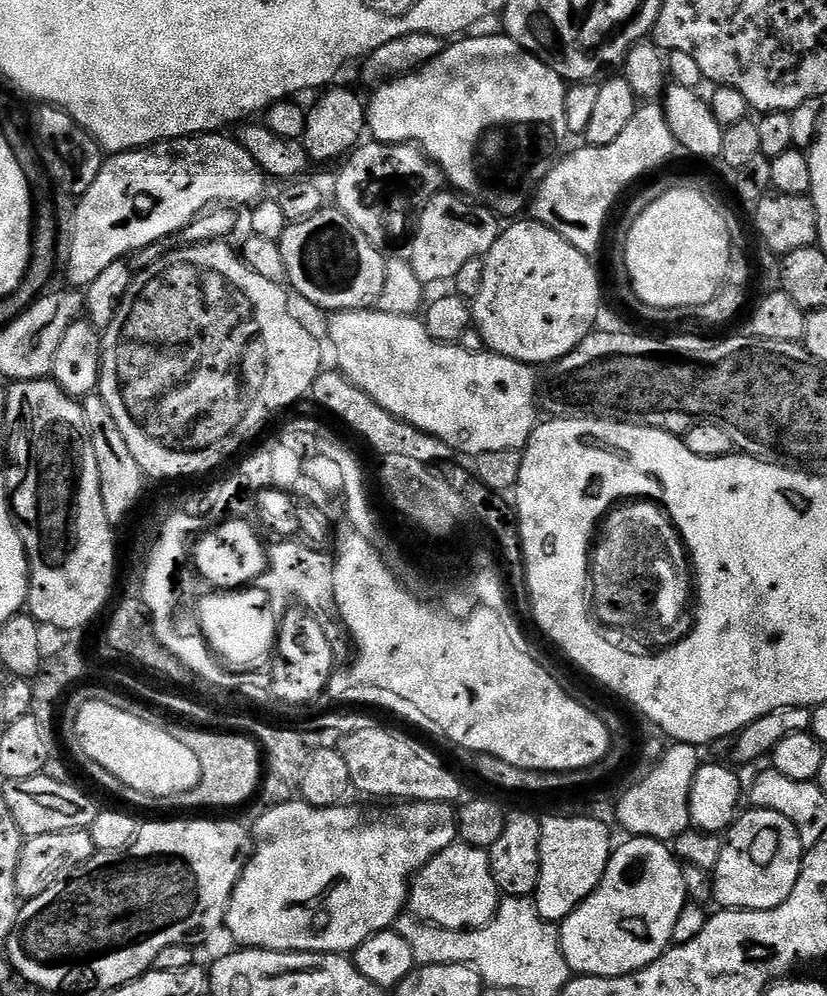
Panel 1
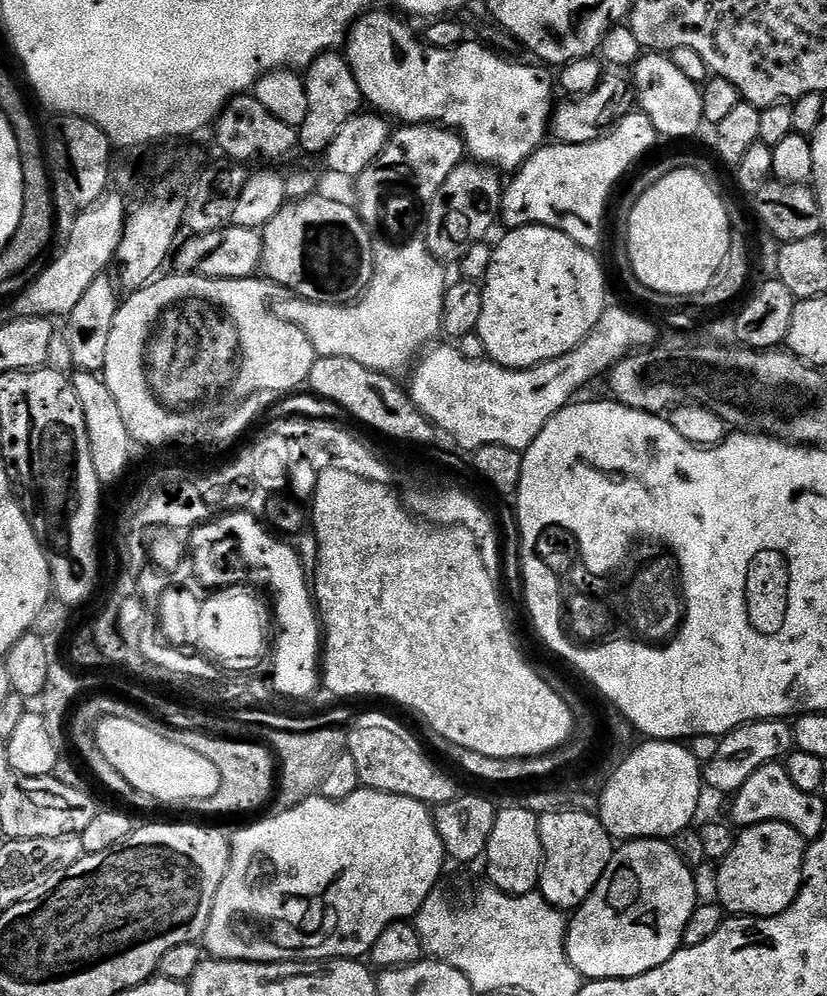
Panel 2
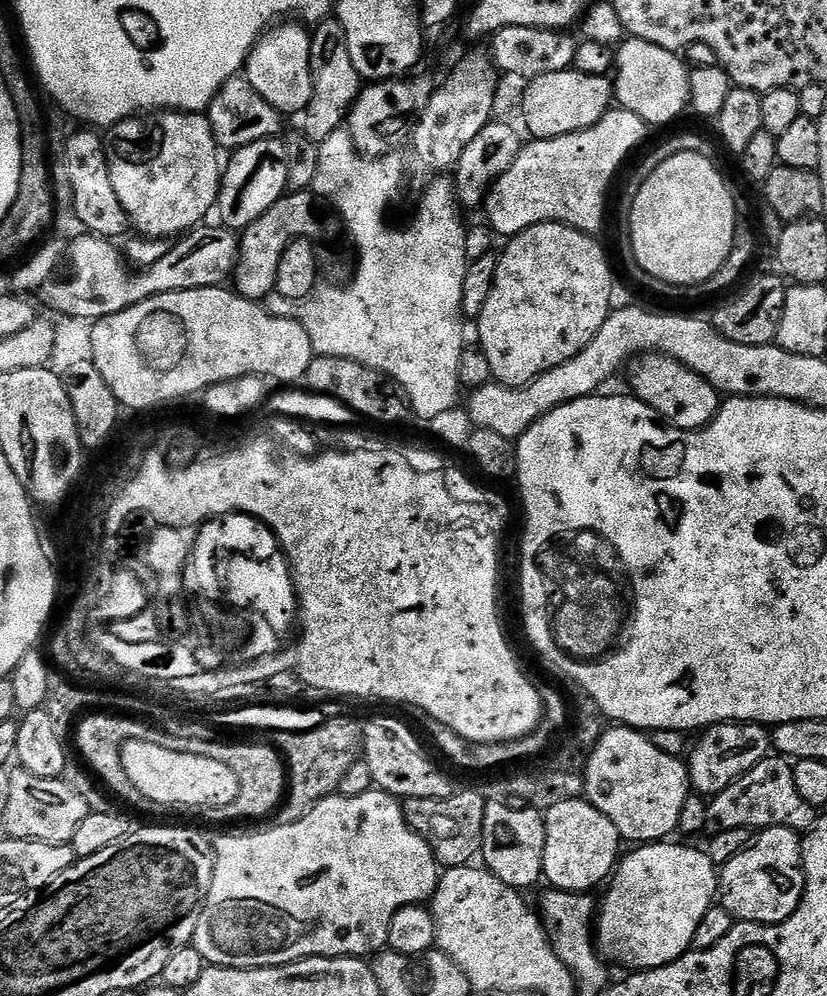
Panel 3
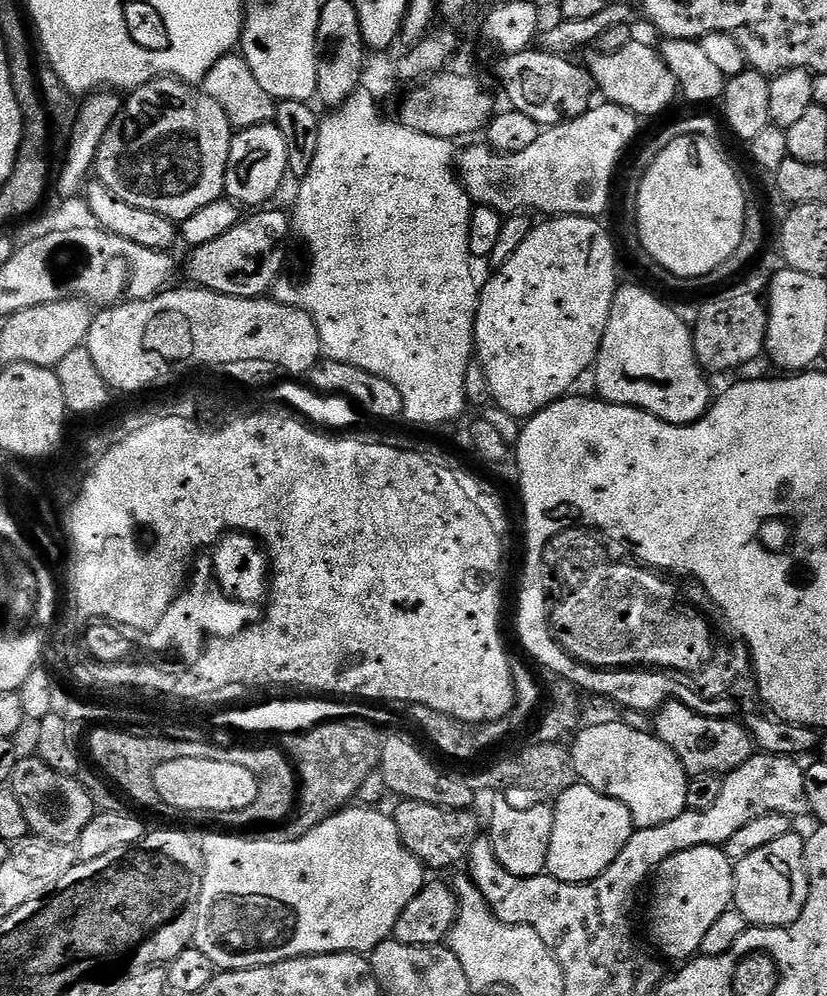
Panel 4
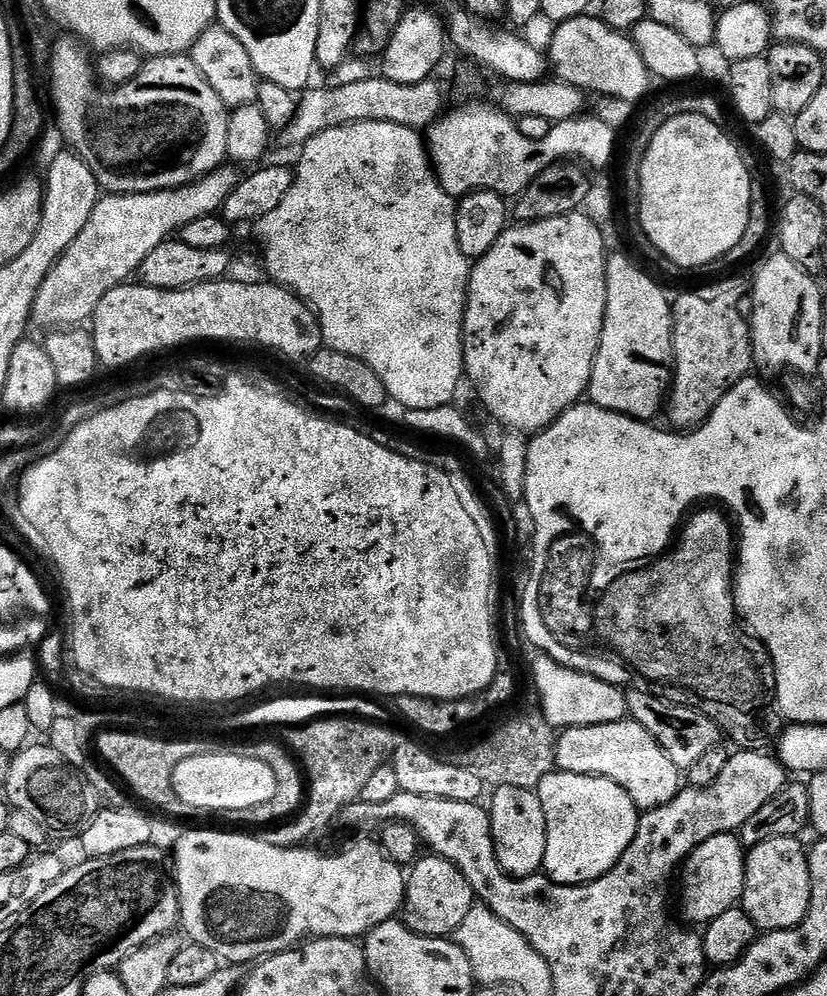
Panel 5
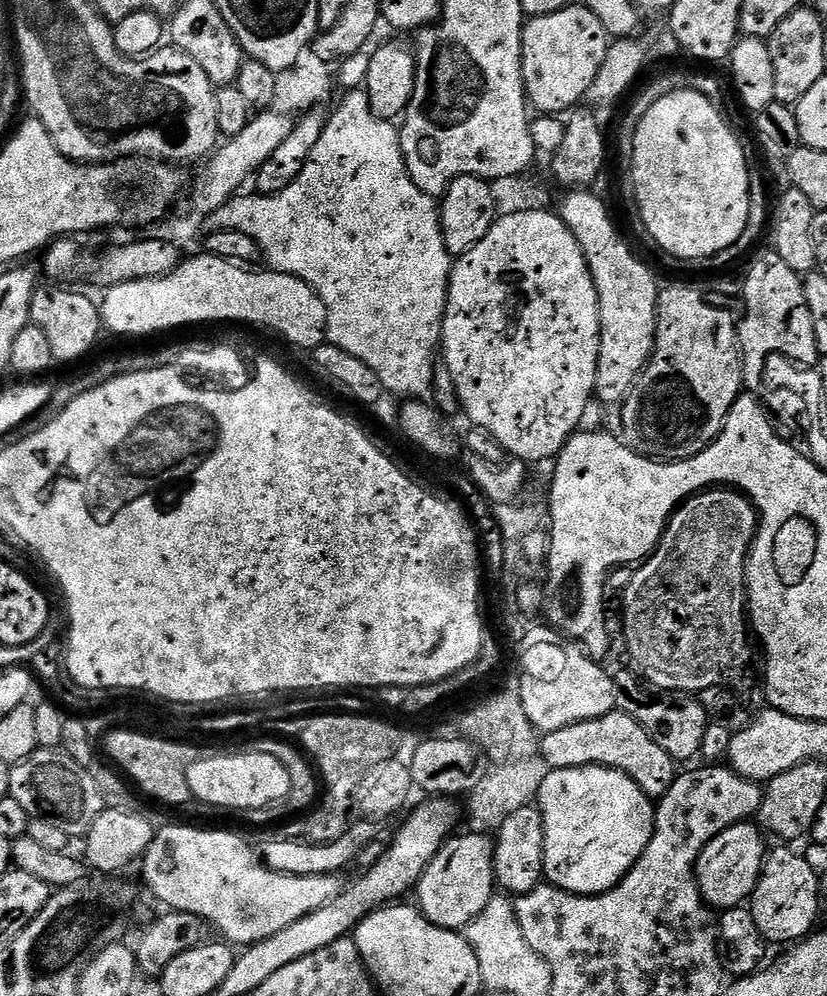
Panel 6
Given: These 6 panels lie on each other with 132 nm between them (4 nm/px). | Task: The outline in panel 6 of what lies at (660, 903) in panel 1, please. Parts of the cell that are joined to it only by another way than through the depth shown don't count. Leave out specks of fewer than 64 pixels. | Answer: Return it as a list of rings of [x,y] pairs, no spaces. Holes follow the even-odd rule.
[[[745,822],[730,826],[705,846],[696,863],[696,881],[709,908],[739,908],[751,897],[764,869],[764,839],[765,833],[755,823]]]

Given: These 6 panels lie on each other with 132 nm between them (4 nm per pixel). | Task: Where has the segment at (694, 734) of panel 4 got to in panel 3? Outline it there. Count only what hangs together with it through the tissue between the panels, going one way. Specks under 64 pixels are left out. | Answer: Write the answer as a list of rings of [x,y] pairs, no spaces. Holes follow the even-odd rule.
[[[733,722],[716,724],[703,733],[704,736],[686,756],[688,766],[688,782],[693,793],[705,798],[714,798],[726,790],[738,778],[742,778],[758,762],[762,762],[770,754],[772,738],[769,729],[763,724]]]

